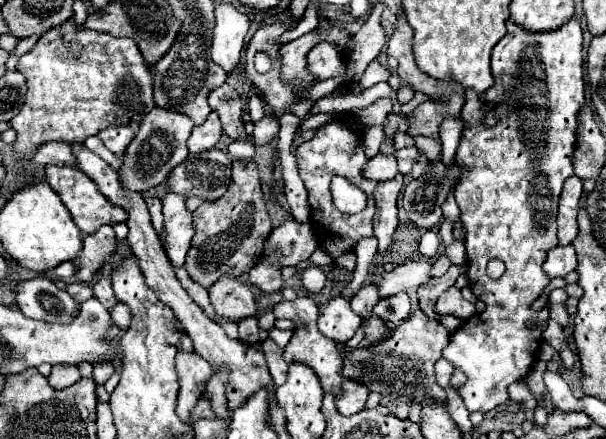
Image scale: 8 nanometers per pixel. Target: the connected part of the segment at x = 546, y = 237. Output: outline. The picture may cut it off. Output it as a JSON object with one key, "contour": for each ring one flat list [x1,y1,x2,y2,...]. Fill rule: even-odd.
{"contour":[[572,19,570,23,566,23,564,27,560,27,560,31,550,31,550,33,544,33,544,35,528,35,528,31,520,31,520,27,512,25,512,21,506,23,508,31,506,35,496,43,494,51,492,51,492,77,494,77,494,87,490,87,484,95,484,101,472,91,468,89,466,91,466,103,462,107,462,117,464,121,468,123,464,135,462,135,462,141,460,141,460,147,458,147,458,153,456,153,456,163,460,167,464,167,462,171,462,179,454,191,454,197,456,197,456,203,460,207,460,213,462,213,462,223,464,223,464,229,466,229,466,239,464,239,464,245,466,245,466,263,468,263,468,271,466,271,466,277,468,277,468,287,474,291,474,295,486,303,486,309,482,315,475,315,470,320,465,321,456,333,451,335,450,343,448,347,444,349,442,357,446,357,454,367,460,367,466,375,468,375,468,381,464,387,456,389,460,393,460,397,464,399,468,411,480,411,480,413,486,413,502,403,508,401,508,385,514,383,514,381,522,381,526,379,528,371,532,369,532,365,536,363,538,359,538,349,540,349,540,343,542,343,542,331,546,329,546,323,548,323,548,307,544,307,542,311,532,311,532,303,542,295,542,291,546,289,546,285,550,283,550,277,542,271,542,263,546,259,546,253,554,247,558,247,558,237,556,237,556,209,558,209,558,199,560,199,560,193,562,193,562,183,574,175,574,167,572,167,572,155,576,151,576,129,578,129,578,113,584,109,584,103,586,103,586,97,584,97,584,57,582,57,582,29,580,29,580,23,576,19],[486,103,494,103,494,115,496,115,496,125,494,127,482,127,480,125,480,119,484,117,484,111,482,107],[490,259,500,259,504,261,506,265,506,271,504,275,496,281,496,279,490,279,486,275,486,263],[528,319,538,319,538,327,534,329,528,329,526,327,526,321],[488,339,496,339,496,345,486,345]]}

